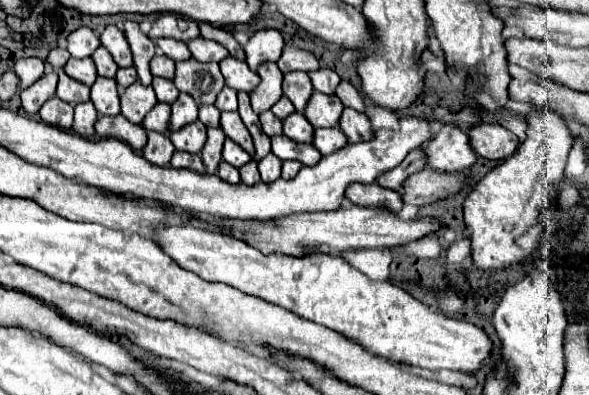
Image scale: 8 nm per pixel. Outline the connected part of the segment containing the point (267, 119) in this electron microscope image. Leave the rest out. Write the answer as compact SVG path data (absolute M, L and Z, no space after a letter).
M263 112L259 114L259 120L261 120L261 128L267 136L279 136L283 134L283 122L279 118L275 118L273 112Z

